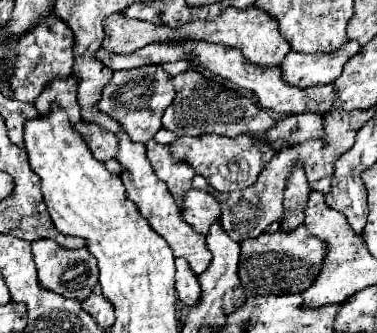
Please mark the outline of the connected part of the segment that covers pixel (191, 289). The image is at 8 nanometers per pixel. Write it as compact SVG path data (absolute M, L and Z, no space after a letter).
M175 260L175 266L177 266L175 288L177 288L179 300L185 302L187 306L197 304L201 298L201 286L199 286L195 272L189 268L189 264L185 260Z

